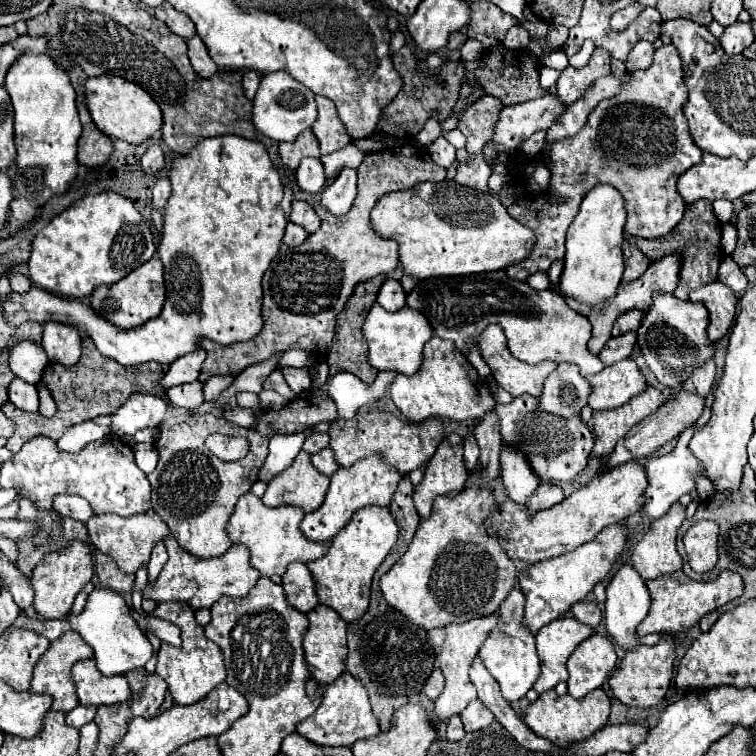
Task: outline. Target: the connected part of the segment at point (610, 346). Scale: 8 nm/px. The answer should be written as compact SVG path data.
M628 332L628 334L622 334L622 336L610 338L610 340L606 342L606 346L602 348L602 352L598 354L598 358L600 358L606 366L612 366L614 362L628 358L628 356L632 354L634 344L636 344L636 334L634 334L634 332Z

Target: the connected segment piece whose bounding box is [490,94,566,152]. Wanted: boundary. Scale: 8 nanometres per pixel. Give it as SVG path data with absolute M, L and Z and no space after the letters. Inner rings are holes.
M546 94L522 104L506 106L494 126L492 144L498 152L516 150L524 140L528 140L538 130L548 130L554 120L566 110L556 96Z

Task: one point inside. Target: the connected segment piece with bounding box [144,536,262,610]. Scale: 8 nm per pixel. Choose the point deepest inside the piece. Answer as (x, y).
(184, 577)

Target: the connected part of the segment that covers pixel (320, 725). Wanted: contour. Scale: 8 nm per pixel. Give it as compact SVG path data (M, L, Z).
M344 672L336 682L324 688L324 698L318 710L296 726L296 732L318 746L352 746L360 738L368 738L380 732L378 718L370 710L368 692L360 680L350 672Z

